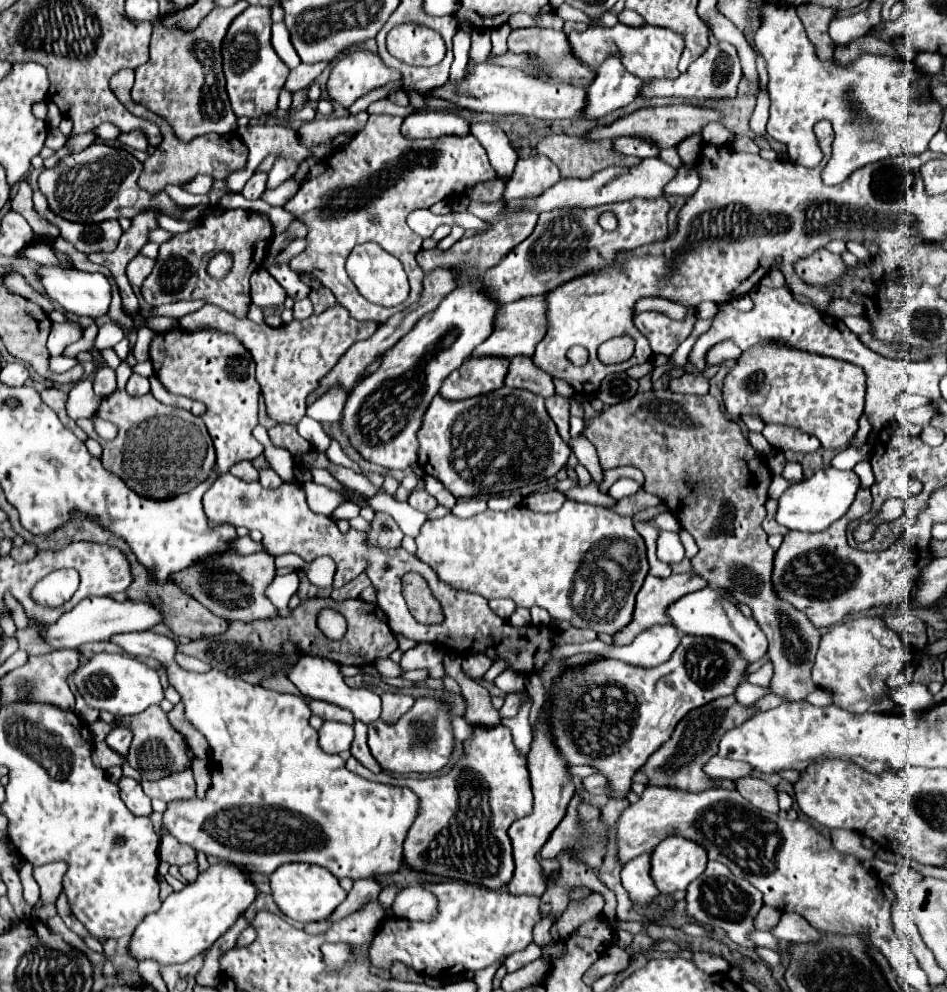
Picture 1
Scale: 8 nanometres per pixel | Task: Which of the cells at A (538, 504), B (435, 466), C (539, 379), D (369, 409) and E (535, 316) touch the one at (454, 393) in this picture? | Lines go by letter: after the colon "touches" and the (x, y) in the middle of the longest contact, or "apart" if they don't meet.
A: apart
B: touches (468, 398)
C: touches (506, 372)
D: touches (451, 373)
E: touches (490, 356)

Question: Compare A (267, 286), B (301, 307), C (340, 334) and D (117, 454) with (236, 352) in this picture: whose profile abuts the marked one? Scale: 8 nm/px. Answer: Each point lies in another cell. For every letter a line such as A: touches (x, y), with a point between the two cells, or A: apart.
A: apart
B: apart
C: touches (237, 340)
D: touches (211, 439)

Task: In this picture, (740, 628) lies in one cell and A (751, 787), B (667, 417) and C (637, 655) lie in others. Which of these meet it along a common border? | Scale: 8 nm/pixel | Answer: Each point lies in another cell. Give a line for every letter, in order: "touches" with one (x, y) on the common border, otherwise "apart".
A: apart
B: touches (763, 632)
C: touches (676, 629)

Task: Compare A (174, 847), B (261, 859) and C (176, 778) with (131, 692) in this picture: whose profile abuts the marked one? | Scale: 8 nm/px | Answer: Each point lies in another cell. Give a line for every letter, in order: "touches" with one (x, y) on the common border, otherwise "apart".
A: apart
B: touches (132, 656)
C: apart

